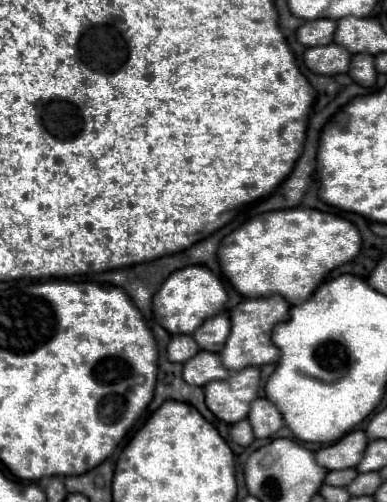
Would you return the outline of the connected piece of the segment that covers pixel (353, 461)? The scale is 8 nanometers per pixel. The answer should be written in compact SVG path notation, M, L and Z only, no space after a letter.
M351 431L343 439L335 441L333 445L321 447L317 455L317 463L325 467L327 471L333 469L349 469L357 467L359 459L363 457L363 451L367 447L367 437L363 431Z

